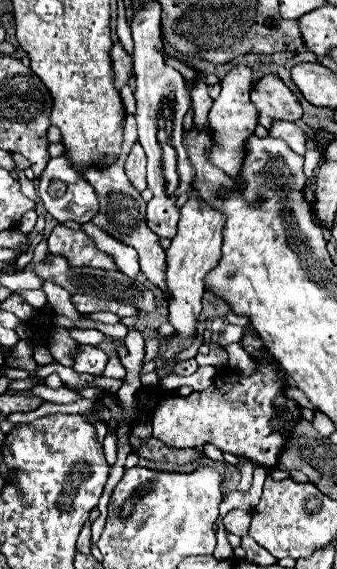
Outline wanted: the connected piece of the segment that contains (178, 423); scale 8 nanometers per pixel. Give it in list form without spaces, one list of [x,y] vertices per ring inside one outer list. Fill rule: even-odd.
[[[257,360],[257,372],[253,376],[241,376],[235,370],[221,370],[215,376],[213,386],[203,392],[193,392],[189,396],[171,396],[165,402],[157,404],[157,412],[153,414],[153,436],[167,446],[173,448],[201,448],[205,442],[215,444],[223,452],[231,452],[235,456],[245,456],[261,466],[273,468],[279,456],[279,448],[283,448],[283,440],[287,440],[287,432],[291,432],[291,424],[299,420],[299,406],[295,400],[289,400],[283,394],[283,382],[277,378],[273,366]]]

